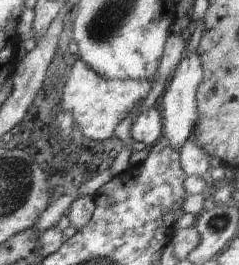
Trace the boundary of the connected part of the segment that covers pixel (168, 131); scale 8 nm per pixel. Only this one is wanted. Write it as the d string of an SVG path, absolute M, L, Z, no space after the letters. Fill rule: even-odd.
M184 35L184 53L182 53L182 59L180 59L180 63L176 67L174 77L168 81L167 88L162 94L162 110L160 110L163 115L163 136L170 141L170 145L179 154L186 141L190 138L194 125L196 125L196 93L198 93L198 87L200 87L202 79L203 70L200 59L197 53L190 49L188 35Z

